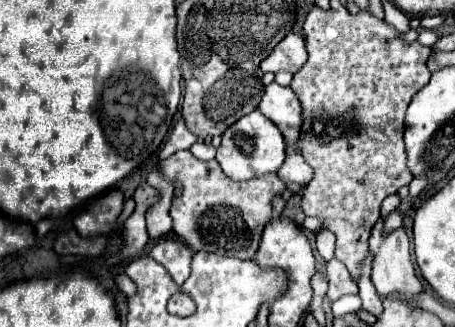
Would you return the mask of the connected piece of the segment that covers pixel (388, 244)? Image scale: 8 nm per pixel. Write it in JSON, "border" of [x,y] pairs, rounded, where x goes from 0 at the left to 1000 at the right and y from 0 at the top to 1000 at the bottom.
{"border":[[[835,664],[813,709],[813,774],[822,786],[818,798],[818,865],[840,914],[848,914],[862,896],[879,896],[879,908],[901,933],[901,908],[927,890],[927,872],[910,835],[905,798],[901,798],[901,743],[888,694],[844,719],[844,670]]]}

